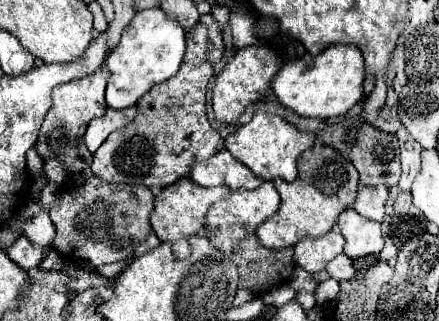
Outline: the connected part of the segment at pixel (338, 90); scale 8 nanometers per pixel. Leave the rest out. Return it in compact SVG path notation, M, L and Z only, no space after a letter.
M332 45L320 55L304 57L286 63L274 77L272 89L278 95L280 103L294 109L304 117L338 117L352 109L362 99L362 81L364 81L364 57L356 45Z

